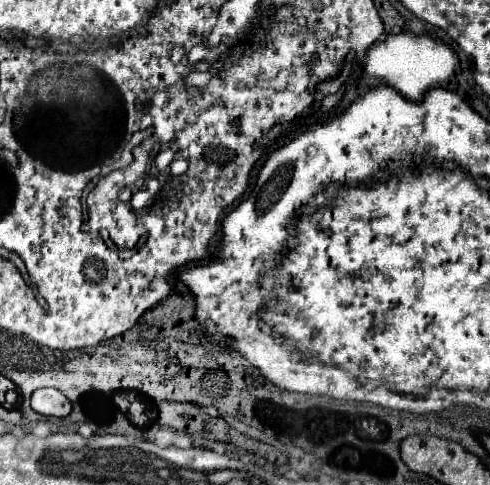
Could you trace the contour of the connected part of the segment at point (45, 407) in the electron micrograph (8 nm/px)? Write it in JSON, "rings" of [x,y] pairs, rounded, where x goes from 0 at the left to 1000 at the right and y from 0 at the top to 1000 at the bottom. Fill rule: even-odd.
{"rings":[[[84,800],[84,804],[67,808],[63,841],[92,858],[129,862],[145,849],[145,829],[129,808],[112,804],[112,800]]]}

